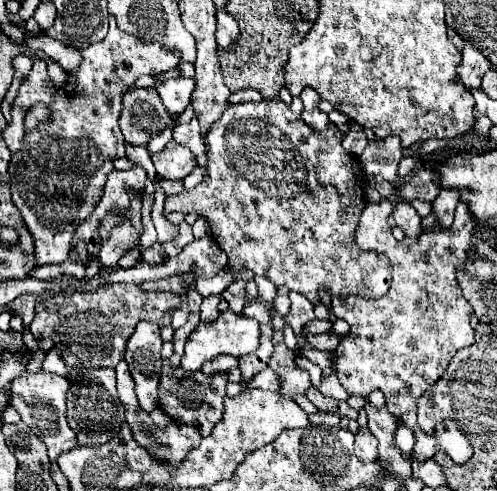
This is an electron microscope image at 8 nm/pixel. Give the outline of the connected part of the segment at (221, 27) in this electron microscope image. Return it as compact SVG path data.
M224 9L216 11L216 19L218 19L218 23L216 23L218 25L218 29L216 29L216 43L218 43L220 49L228 49L238 39L238 23Z

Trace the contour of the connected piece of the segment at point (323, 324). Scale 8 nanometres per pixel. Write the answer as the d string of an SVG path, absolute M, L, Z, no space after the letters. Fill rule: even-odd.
M314 319L308 325L304 325L302 335L308 335L308 333L330 333L330 329L332 329L332 321L328 321L328 319L326 321Z

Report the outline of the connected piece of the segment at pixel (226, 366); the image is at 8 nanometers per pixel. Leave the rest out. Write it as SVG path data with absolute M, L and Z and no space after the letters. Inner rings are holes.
M220 355L220 357L216 357L216 359L205 363L201 370L206 375L212 375L212 373L226 373L226 371L230 371L234 367L238 367L238 359L236 357L232 357L232 355Z

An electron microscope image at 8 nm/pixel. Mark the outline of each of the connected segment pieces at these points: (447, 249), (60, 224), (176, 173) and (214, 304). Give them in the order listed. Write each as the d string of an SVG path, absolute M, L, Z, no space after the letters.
M386 199L380 203L366 205L366 209L360 215L358 229L356 229L356 245L362 251L374 251L388 259L392 283L390 283L388 293L382 299L364 299L364 297L332 299L332 313L338 319L348 321L348 325L350 325L348 337L336 349L336 359L338 359L336 373L348 395L366 397L370 391L380 389L386 397L388 411L400 423L404 423L406 427L410 427L414 431L416 459L426 461L438 451L438 443L436 443L436 439L424 439L424 433L420 431L420 427L416 423L416 401L430 385L434 385L442 377L442 373L448 367L454 353L462 347L472 345L472 341L474 341L474 331L468 323L468 319L472 315L472 307L462 297L462 289L456 281L456 273L458 273L458 269L466 267L466 261L474 251L472 237L476 233L476 219L472 219L472 211L468 209L468 203L460 201L456 207L456 221L450 229L422 233L420 241L396 241L392 237L390 225L388 225L388 207L392 207L392 205Z
M110 19L108 35L84 49L82 65L72 71L66 79L66 85L58 89L54 103L50 105L54 119L42 125L42 131L32 131L24 139L24 149L12 155L10 161L10 179L12 179L12 199L18 203L18 209L24 217L24 225L34 239L34 257L36 265L46 263L64 263L72 247L72 235L80 221L84 221L94 205L102 197L102 187L108 173L114 171L112 161L126 155L126 143L118 127L118 117L122 109L122 93L128 89L134 79L142 75L160 75L176 67L176 53L168 53L162 45L144 45L136 37L126 35L116 27L116 21Z
M170 141L164 151L158 155L152 155L156 173L166 179L184 179L188 173L196 167L196 157L190 153L190 149L184 149L184 145L176 145Z
M210 295L202 301L202 309L200 309L200 319L204 321L212 321L218 317L218 295Z

